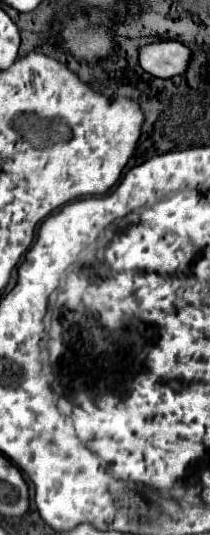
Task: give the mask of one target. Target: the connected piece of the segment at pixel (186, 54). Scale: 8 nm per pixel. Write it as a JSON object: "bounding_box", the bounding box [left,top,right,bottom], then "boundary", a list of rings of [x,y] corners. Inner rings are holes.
{"bounding_box":[140,41,192,79],"boundary":[[[162,41],[162,43],[146,45],[140,51],[142,69],[160,79],[184,75],[190,59],[192,59],[192,51],[178,41]]]}

